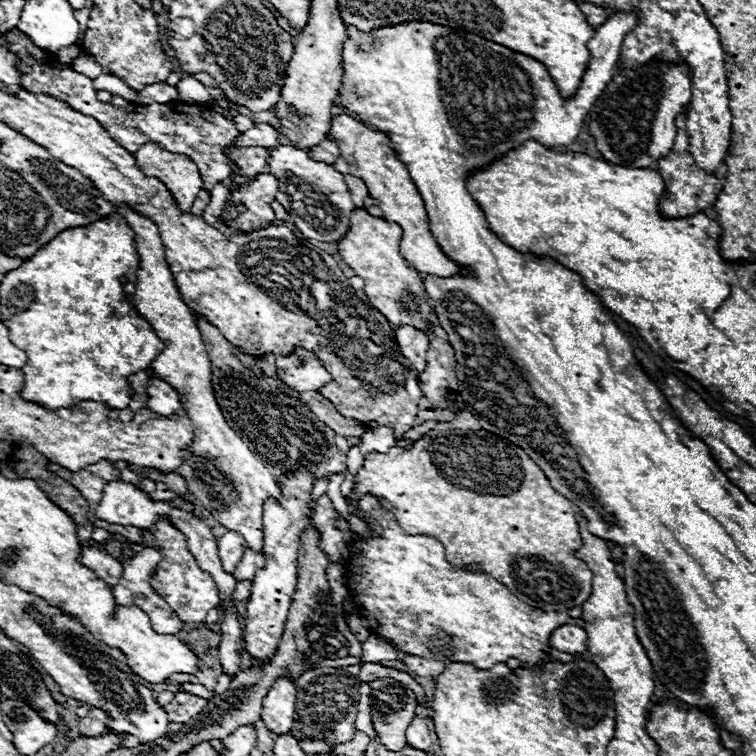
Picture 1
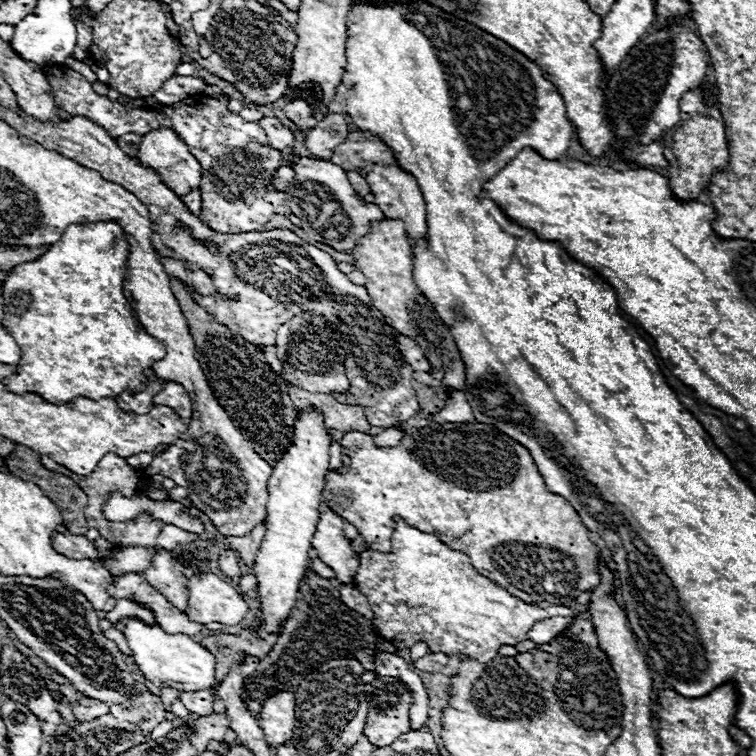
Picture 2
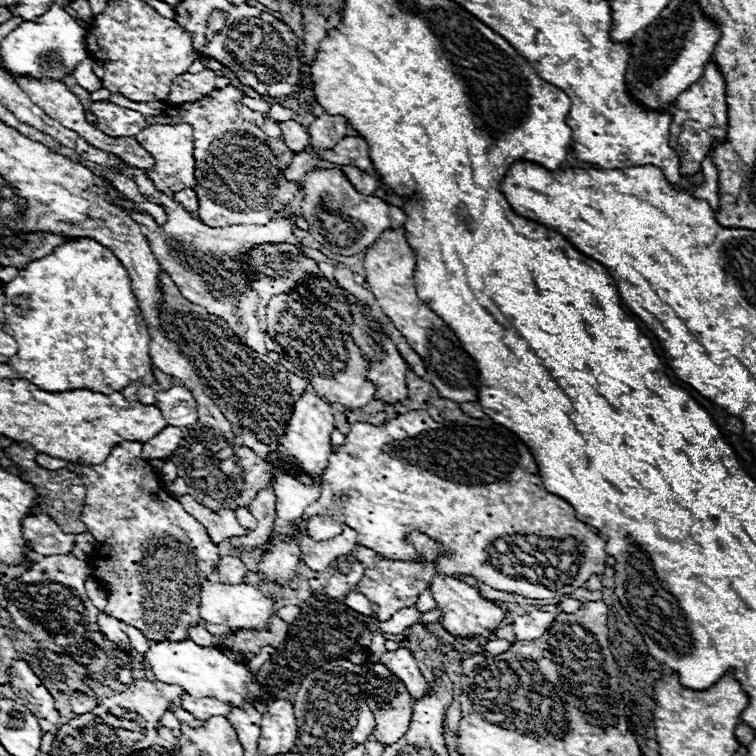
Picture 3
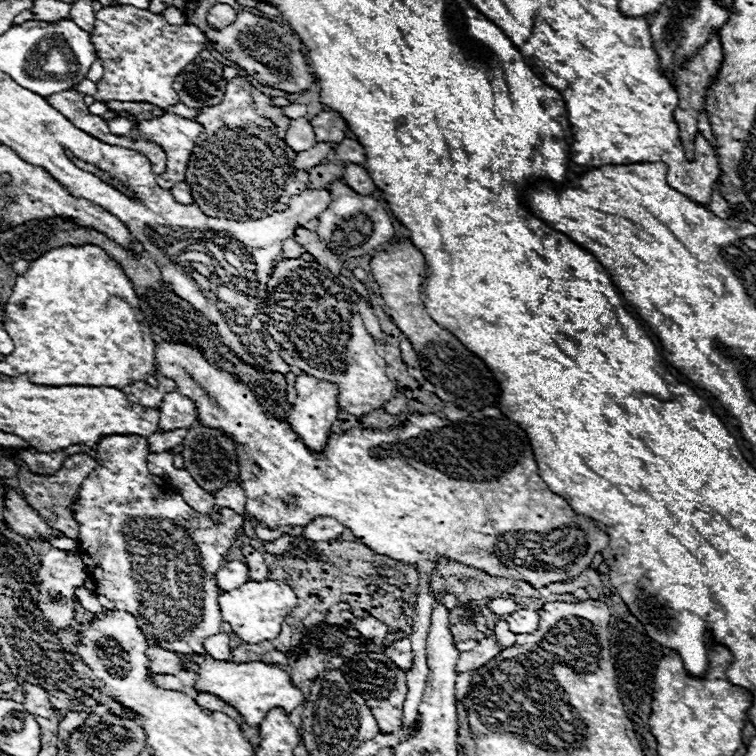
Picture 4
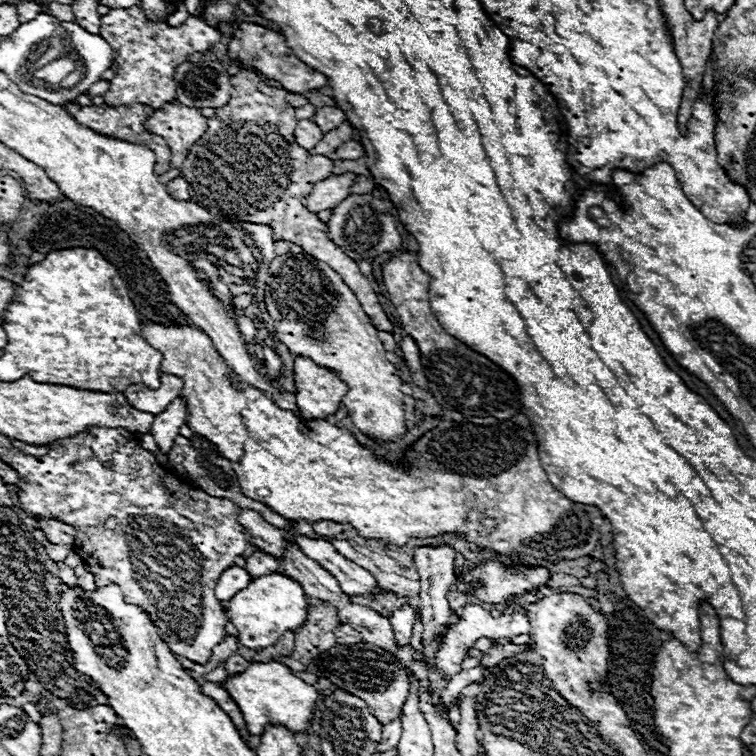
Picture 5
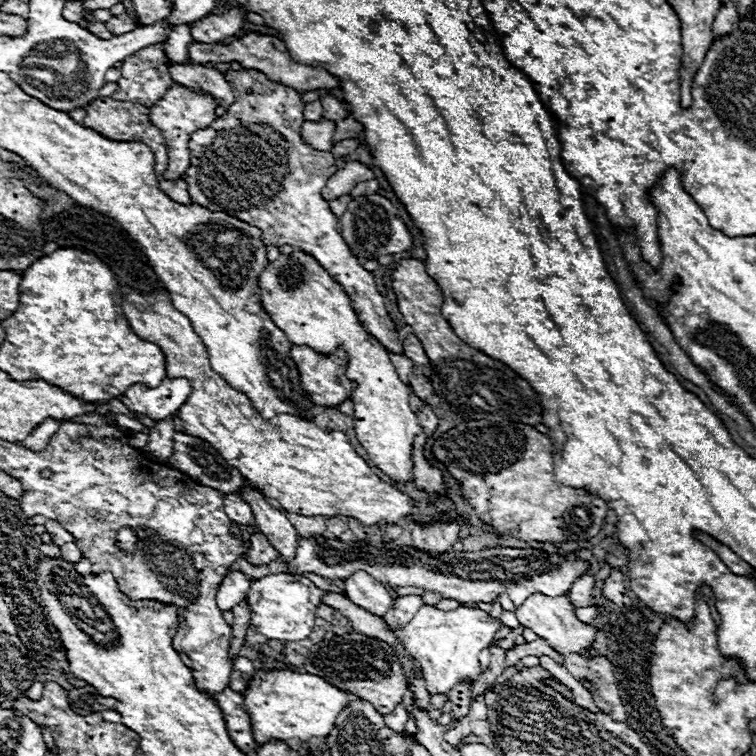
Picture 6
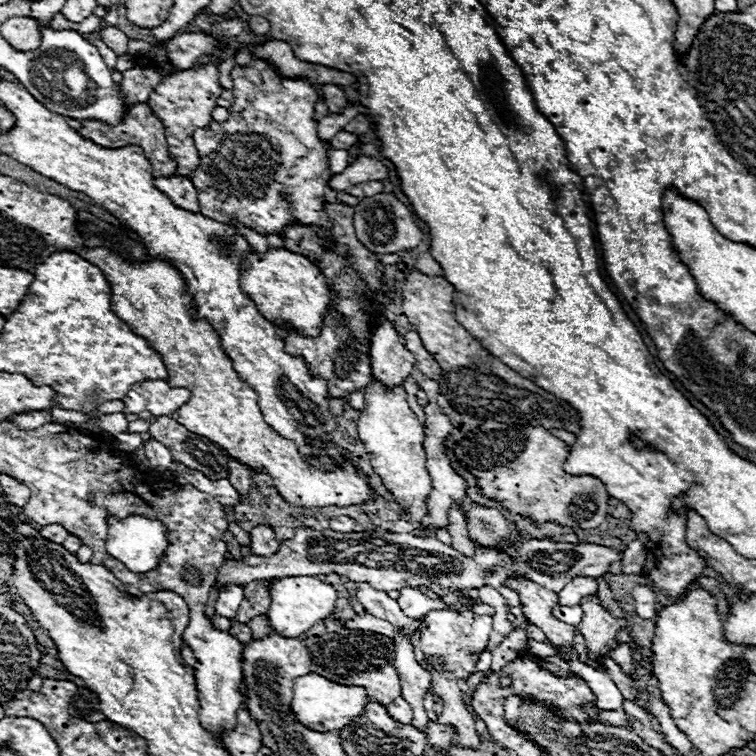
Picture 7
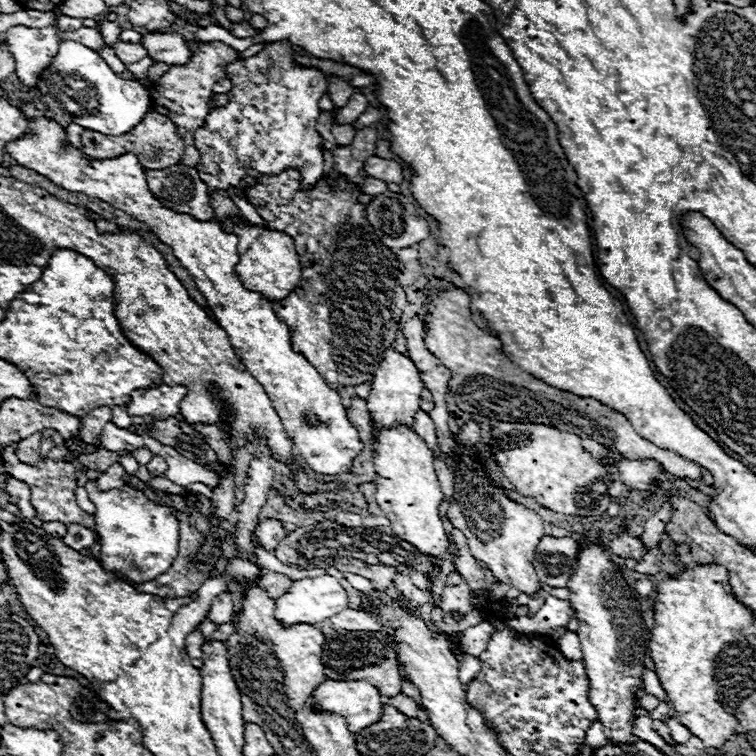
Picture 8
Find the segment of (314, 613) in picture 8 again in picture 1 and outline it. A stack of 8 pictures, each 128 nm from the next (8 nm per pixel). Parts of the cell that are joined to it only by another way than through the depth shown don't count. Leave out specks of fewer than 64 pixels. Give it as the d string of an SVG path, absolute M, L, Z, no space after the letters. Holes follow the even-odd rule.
M162 516L152 526L152 536L154 536L156 548L162 554L162 560L150 578L152 588L156 588L156 592L160 592L160 596L164 596L164 600L168 600L170 608L180 616L182 622L204 622L208 610L218 608L218 604L220 604L218 588L216 588L212 576L198 568L194 556L188 550L186 536L174 528L174 524L172 524L172 520L168 520L168 516Z

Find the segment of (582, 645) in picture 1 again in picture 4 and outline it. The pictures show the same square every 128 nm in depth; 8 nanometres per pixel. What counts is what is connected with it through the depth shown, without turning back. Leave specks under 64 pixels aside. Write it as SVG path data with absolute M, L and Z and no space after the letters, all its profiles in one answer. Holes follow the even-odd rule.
M516 610L508 616L506 622L514 634L532 634L538 630L540 616L538 610Z

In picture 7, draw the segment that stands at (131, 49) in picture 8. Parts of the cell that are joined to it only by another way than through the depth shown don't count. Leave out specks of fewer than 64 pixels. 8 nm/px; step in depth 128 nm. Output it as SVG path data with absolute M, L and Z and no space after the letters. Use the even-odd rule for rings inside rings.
M104 28L104 30L100 32L100 38L102 38L104 44L108 44L108 48L112 48L118 56L126 54L126 42L128 42L128 38L126 38L126 34L124 34L122 30L118 30L118 28Z

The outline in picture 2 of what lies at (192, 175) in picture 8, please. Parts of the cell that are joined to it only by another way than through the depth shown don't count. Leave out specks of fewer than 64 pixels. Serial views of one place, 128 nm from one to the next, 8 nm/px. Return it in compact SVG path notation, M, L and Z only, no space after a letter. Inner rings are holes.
M192 190L190 194L186 194L186 196L182 196L182 202L190 208L190 212L192 214L200 214L200 204L202 204L202 196L200 196L200 190Z

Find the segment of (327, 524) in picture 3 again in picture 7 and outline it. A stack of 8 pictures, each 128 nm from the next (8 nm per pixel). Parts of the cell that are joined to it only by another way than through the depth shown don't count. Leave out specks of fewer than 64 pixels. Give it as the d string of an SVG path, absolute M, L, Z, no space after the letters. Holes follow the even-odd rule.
M336 516L330 520L330 530L334 532L354 532L354 526L356 522L348 516Z

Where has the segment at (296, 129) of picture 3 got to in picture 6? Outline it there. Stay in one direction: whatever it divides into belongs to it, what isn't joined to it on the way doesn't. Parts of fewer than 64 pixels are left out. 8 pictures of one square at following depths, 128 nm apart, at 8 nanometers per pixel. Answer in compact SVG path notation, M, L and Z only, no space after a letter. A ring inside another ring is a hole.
M306 120L302 124L300 136L304 136L304 142L310 148L316 148L320 152L330 152L332 150L332 132L334 132L334 122L330 120L320 120L320 122L310 122Z

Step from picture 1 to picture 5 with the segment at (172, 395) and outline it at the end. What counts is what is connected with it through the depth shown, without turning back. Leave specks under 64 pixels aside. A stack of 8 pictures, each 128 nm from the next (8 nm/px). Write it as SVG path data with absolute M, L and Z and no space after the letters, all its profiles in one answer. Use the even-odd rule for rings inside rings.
M172 400L172 404L166 408L166 412L160 412L160 416L154 418L154 424L152 424L152 436L158 444L158 448L168 454L172 444L174 444L174 438L178 436L178 430L186 424L186 418L188 418L188 410L186 410L186 404L184 400Z

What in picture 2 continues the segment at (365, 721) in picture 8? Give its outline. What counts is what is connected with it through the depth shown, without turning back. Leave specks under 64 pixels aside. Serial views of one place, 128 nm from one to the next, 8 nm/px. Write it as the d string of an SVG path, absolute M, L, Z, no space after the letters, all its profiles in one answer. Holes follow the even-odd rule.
M126 618L126 628L122 634L132 650L138 670L154 686L172 686L184 692L214 688L214 656L194 638L188 638L186 634L166 634L160 626L150 626L136 618Z

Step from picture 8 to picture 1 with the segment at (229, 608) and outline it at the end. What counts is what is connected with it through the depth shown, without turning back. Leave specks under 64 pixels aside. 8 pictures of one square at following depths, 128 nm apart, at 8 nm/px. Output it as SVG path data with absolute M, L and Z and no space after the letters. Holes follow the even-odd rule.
M228 530L220 540L218 540L218 556L222 560L222 568L226 572L234 572L236 564L240 562L242 554L244 554L244 548L246 548L246 542L244 538L238 534L238 532L232 532Z

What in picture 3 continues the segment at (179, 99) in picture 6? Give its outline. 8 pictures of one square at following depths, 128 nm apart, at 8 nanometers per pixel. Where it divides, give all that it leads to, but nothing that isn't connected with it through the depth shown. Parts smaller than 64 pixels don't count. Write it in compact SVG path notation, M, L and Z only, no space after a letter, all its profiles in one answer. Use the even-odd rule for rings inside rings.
M152 124L144 128L142 132L138 132L136 140L140 140L140 144L144 144L144 148L148 148L148 152L152 152L154 156L154 168L146 172L152 178L152 182L156 184L156 188L160 188L160 192L174 194L178 190L196 186L194 156L192 156L192 150L194 150L192 126L188 124L174 124L174 126L172 124Z

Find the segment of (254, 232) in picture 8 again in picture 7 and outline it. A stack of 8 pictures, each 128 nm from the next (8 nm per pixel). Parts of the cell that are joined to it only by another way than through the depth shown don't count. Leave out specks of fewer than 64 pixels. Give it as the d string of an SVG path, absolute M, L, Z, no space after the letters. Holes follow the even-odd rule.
M270 248L262 258L250 252L242 268L242 290L254 300L256 308L260 308L264 316L268 316L268 320L276 320L276 326L292 328L302 336L320 334L320 324L324 324L324 316L328 314L332 298L326 276L306 256L294 254L284 248Z

